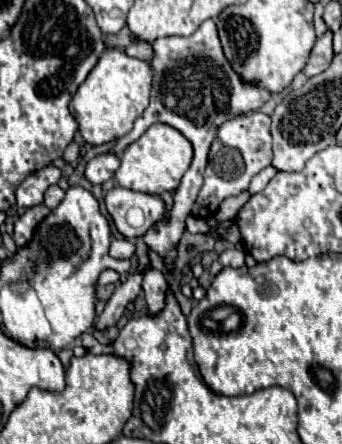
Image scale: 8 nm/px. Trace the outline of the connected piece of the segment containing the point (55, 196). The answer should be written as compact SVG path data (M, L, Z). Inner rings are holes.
M52 185L52 187L46 191L46 195L44 195L44 205L46 205L48 209L56 209L56 205L58 205L62 199L64 199L64 191L62 191L58 185Z

